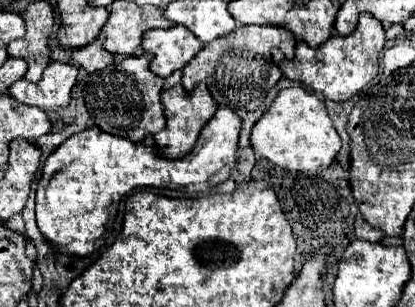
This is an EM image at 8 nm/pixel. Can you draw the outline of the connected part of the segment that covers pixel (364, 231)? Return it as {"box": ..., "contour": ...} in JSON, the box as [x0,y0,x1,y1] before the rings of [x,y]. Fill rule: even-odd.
{"box":[355,215,383,243],"contour":[[[357,215],[357,217],[355,217],[355,235],[357,235],[359,239],[365,239],[365,241],[373,241],[373,243],[377,243],[377,241],[381,241],[383,231],[373,229],[373,227],[371,227],[361,215]]]}

